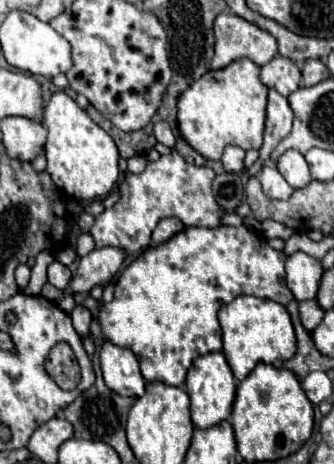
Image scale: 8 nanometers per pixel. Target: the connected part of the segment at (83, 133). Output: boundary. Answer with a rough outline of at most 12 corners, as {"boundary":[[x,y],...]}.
{"boundary":[[65,91],[43,111],[47,173],[69,197],[105,199],[119,153]]}

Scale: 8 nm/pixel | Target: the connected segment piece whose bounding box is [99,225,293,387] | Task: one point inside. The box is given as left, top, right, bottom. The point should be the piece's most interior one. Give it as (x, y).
(165, 309)

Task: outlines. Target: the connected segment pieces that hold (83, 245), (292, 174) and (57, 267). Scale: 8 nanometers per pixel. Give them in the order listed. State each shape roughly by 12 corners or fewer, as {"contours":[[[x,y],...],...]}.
{"contours":[[[89,233],[78,238],[77,255],[84,257],[95,248]],[[285,151],[277,171],[299,189],[311,181],[305,157]],[[55,261],[47,269],[51,285],[65,289],[71,271]]]}

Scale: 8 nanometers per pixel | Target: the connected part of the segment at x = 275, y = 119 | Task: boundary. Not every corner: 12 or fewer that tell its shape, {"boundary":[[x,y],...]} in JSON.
{"boundary":[[269,89],[265,137],[259,155],[267,161],[291,133],[289,101]]}

